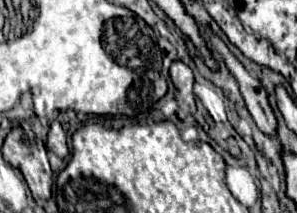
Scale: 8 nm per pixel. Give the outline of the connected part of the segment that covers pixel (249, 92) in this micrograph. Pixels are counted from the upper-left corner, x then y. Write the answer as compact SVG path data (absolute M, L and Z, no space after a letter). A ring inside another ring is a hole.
M209 31L209 35L211 35L211 43L213 43L215 51L217 51L217 53L221 53L221 57L225 59L225 63L227 63L229 71L235 75L235 79L237 79L237 83L239 83L239 89L241 89L241 95L243 95L243 99L245 99L245 105L247 105L249 113L253 115L253 119L255 119L257 127L259 127L267 137L277 137L277 119L275 119L275 113L273 113L273 109L271 109L271 105L269 105L267 93L265 93L263 85L259 83L259 79L257 79L257 77L253 77L251 73L247 73L247 69L245 69L245 67L243 67L243 65L241 65L233 55L231 55L231 51L225 47L225 43L223 43L217 35L213 35L211 31Z

